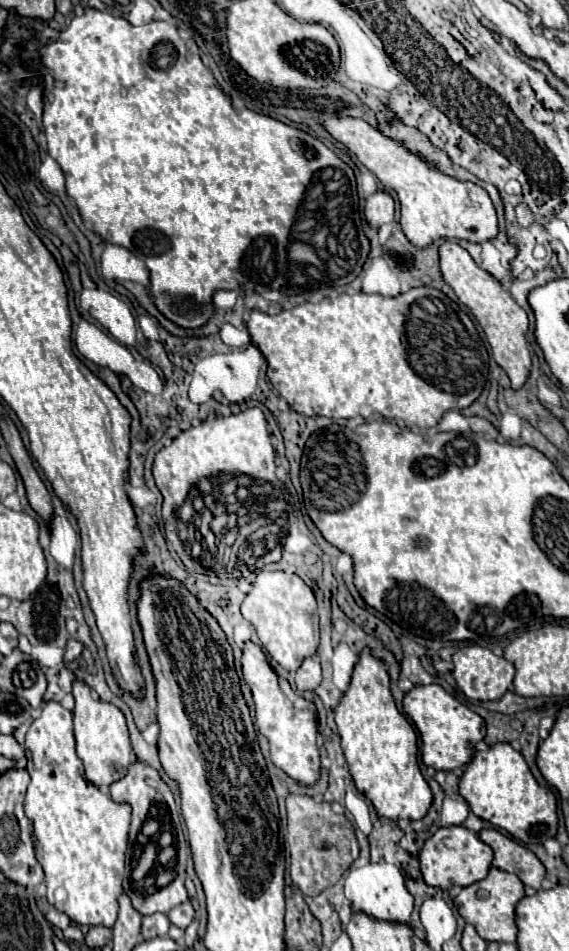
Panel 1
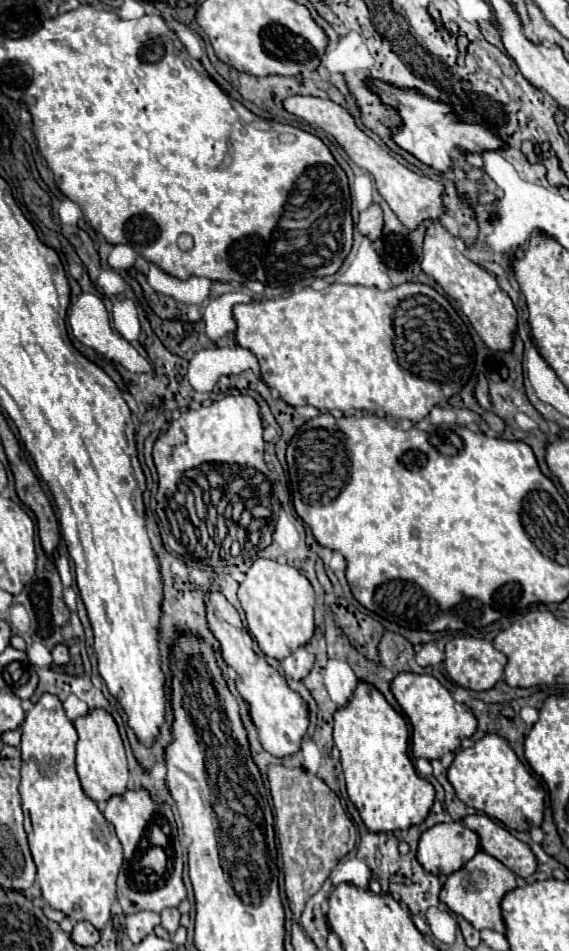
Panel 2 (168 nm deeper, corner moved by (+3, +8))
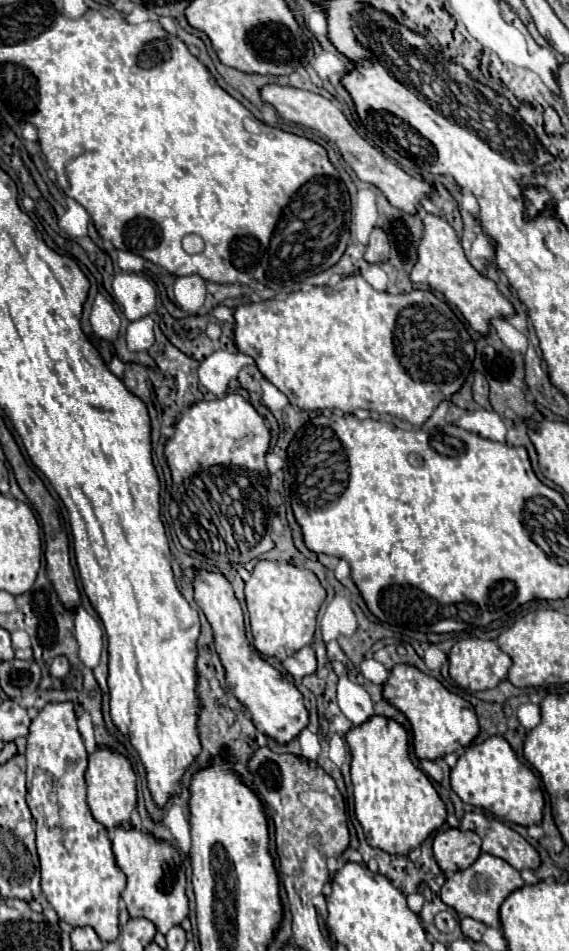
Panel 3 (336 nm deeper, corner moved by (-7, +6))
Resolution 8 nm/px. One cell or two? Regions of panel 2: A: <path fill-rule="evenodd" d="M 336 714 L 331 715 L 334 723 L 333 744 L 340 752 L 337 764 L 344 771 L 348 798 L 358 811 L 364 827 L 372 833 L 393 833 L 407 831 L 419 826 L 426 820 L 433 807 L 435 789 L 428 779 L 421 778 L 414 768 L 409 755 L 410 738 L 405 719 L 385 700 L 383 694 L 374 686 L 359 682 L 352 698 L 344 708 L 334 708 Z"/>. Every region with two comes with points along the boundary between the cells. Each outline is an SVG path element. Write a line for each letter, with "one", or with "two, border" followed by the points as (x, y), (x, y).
A: one

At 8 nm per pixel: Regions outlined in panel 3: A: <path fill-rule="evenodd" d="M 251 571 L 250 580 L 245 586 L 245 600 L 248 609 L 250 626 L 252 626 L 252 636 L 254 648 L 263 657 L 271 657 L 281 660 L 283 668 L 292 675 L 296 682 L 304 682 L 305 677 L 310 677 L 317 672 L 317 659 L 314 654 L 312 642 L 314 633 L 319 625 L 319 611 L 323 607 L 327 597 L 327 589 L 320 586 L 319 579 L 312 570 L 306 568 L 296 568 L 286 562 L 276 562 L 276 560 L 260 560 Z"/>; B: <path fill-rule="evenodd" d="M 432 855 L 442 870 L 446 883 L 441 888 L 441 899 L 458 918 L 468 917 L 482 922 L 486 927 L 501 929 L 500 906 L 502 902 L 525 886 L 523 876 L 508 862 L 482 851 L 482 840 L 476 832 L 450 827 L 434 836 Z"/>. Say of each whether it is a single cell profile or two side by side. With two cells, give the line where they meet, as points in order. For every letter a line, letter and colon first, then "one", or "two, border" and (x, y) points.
A: two, border (310, 645), (304, 645), (281, 660)
B: two, border (483, 852), (469, 866), (455, 871), (447, 877)

